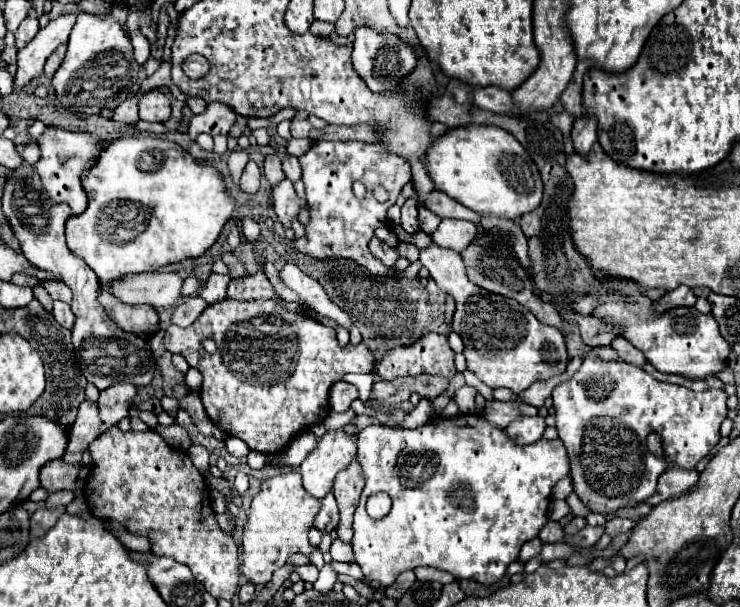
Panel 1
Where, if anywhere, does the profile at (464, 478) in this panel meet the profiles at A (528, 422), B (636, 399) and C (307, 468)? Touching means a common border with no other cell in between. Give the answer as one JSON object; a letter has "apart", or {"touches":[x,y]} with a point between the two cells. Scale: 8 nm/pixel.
{"A":{"touches":[518,443]},"B":{"touches":[566,453]},"C":{"touches":[356,444]}}

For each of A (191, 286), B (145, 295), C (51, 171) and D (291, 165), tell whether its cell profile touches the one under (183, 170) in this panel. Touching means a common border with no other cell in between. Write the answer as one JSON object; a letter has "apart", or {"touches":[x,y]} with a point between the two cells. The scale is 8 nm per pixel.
{"A":"apart","B":{"touches":[123,301]},"C":{"touches":[83,184]},"D":"apart"}

